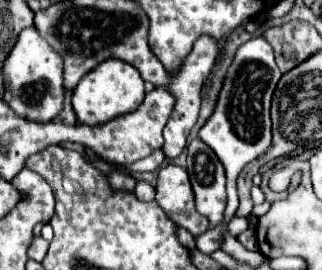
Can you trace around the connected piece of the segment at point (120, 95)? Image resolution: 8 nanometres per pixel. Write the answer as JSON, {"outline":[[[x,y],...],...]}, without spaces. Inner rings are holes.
{"outline":[[[106,59],[96,69],[86,73],[72,95],[72,107],[78,117],[78,123],[90,127],[102,125],[106,121],[112,121],[114,117],[138,109],[142,101],[144,101],[144,81],[140,73],[120,59]]]}

